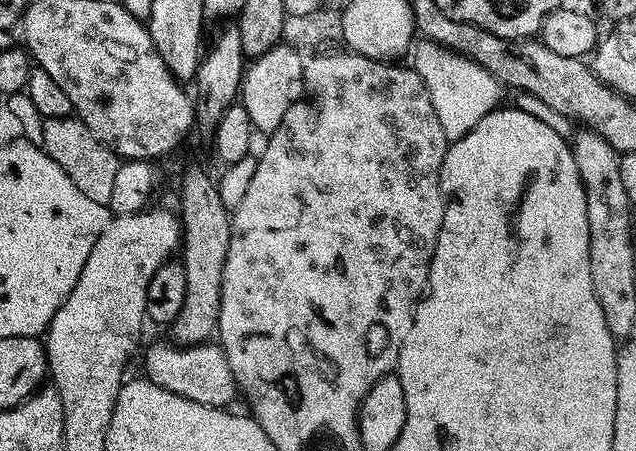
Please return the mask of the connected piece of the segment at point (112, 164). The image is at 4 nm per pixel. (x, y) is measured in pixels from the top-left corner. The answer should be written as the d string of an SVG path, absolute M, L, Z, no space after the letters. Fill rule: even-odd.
M78 117L48 118L43 124L43 145L45 153L89 196L89 200L110 203L113 196L113 180L117 177L117 168L121 165L120 159L114 150L109 149L104 142L93 136L84 122Z

